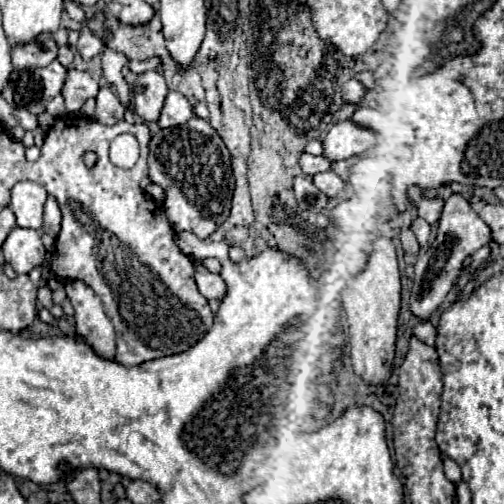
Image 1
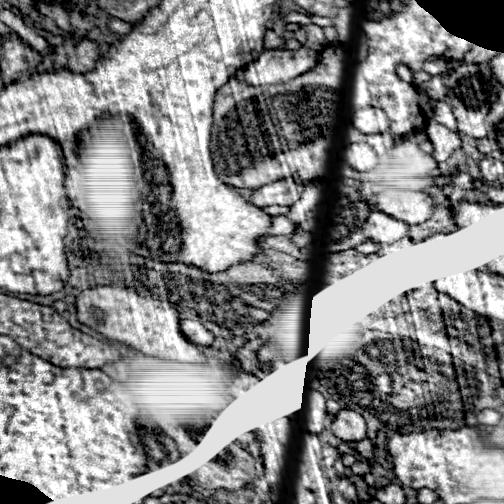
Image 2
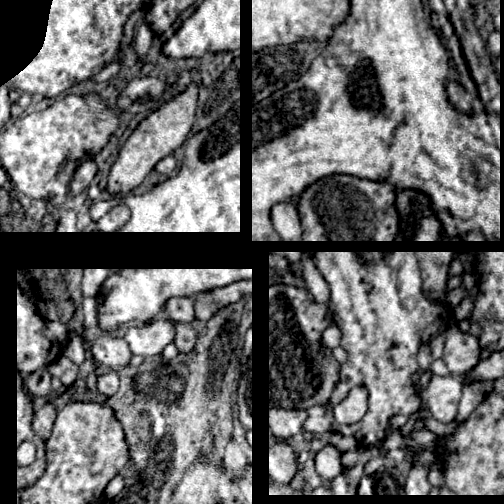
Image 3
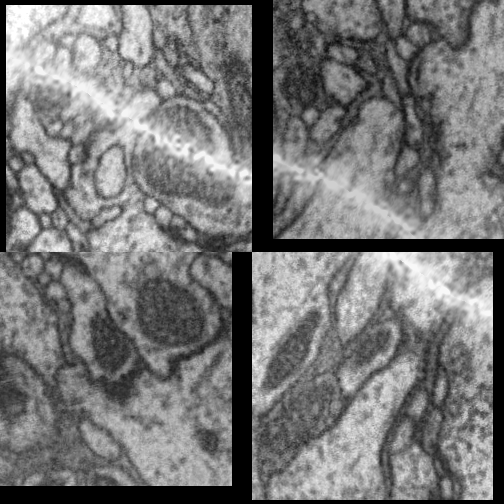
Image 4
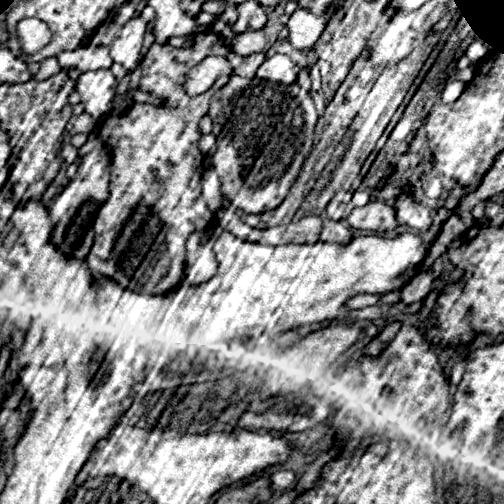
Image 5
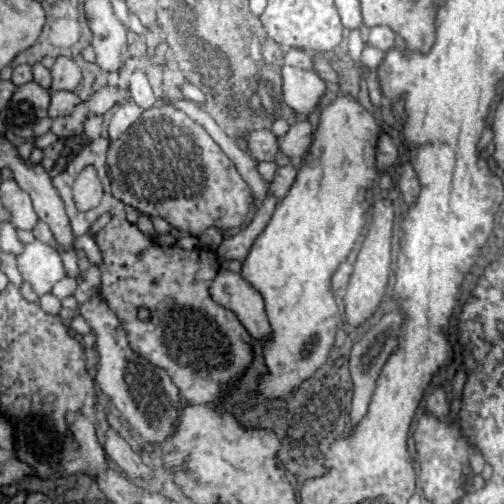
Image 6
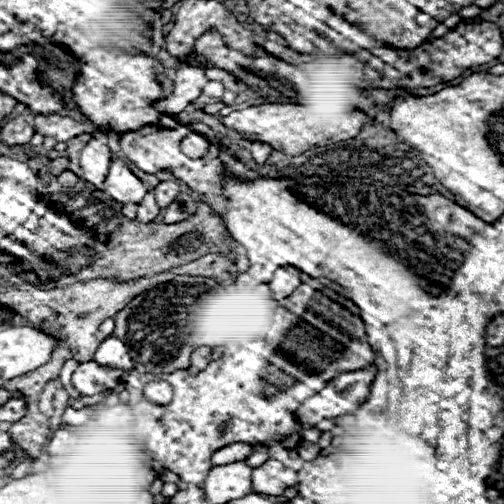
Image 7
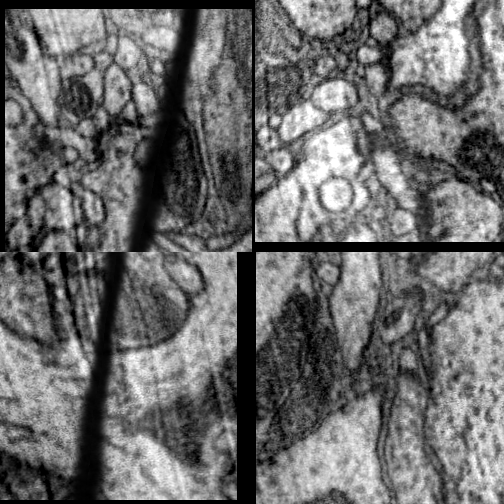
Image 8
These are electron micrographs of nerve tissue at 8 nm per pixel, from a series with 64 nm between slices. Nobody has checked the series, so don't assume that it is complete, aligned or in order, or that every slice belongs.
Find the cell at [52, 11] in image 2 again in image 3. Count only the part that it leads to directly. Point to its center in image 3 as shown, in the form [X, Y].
[495, 41]

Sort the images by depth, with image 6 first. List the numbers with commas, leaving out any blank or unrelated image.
6, 4, 5, 3, 8, 7, 1, 2

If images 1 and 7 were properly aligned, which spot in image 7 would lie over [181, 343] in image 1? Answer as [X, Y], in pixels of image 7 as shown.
[343, 308]

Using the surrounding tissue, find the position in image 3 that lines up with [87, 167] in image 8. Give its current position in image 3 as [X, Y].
[408, 423]

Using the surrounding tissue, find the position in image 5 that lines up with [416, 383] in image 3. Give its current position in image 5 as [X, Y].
[147, 70]

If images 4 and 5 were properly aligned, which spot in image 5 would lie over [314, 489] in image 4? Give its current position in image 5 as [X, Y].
[140, 471]

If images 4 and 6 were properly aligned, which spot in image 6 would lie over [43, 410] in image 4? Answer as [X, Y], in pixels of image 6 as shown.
[78, 445]

